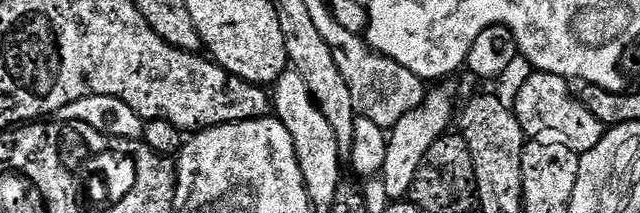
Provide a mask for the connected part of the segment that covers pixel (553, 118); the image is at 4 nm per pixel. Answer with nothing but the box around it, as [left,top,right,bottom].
[513,71,607,156]

